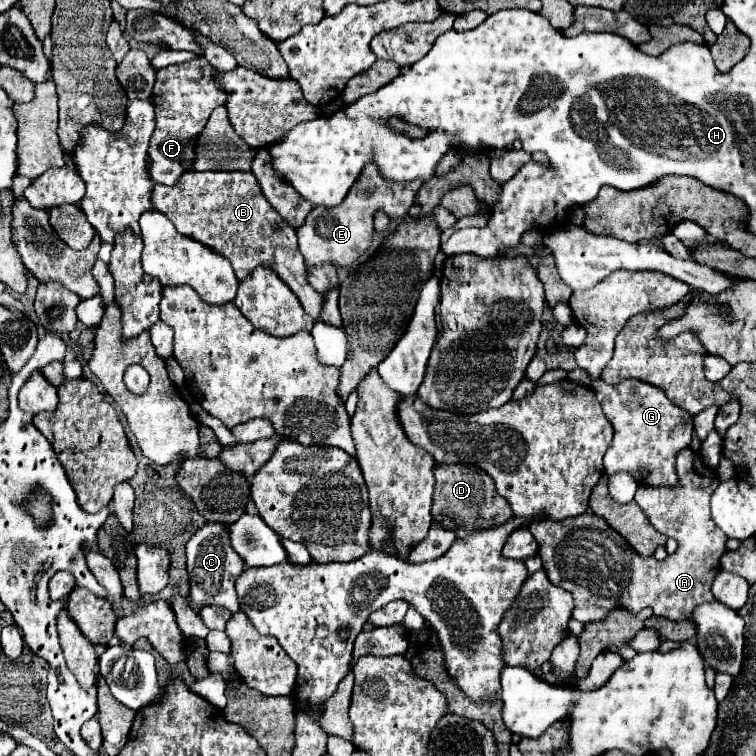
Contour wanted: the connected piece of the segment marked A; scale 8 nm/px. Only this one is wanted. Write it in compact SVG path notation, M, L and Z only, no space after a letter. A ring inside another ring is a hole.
M691 449L677 455L677 473L679 485L673 489L645 489L641 485L635 493L635 501L653 527L679 543L679 549L665 561L637 557L637 553L629 549L629 543L593 511L563 521L545 519L529 527L539 543L539 557L543 559L549 581L573 595L573 619L589 623L601 621L601 617L615 607L625 607L631 613L651 607L659 617L681 621L689 619L691 609L697 605L715 601L711 583L719 573L719 559L727 551L727 537L715 527L709 511L709 497L713 489L717 489L719 477L713 469L705 467L701 457Z

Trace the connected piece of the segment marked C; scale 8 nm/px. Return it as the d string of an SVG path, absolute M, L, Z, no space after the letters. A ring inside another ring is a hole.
M207 523L187 541L187 571L191 579L191 603L195 605L223 605L229 611L239 611L235 593L235 579L245 569L243 559L235 553L229 539L229 529L221 523Z

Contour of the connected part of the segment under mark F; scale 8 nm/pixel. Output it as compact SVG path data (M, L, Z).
M197 57L193 61L185 61L179 65L169 65L157 71L157 81L153 89L153 105L157 127L151 135L149 159L151 159L151 177L155 183L173 187L181 173L193 169L195 161L195 145L201 135L211 111L219 105L227 103L225 89L215 81L217 69L209 65L205 57Z

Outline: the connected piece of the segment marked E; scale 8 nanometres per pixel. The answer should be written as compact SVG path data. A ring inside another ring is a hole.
M371 161L363 167L361 175L357 177L353 189L349 189L345 201L337 207L315 207L305 225L297 229L299 237L299 251L305 257L307 265L319 265L319 263L331 263L349 267L357 263L363 255L369 253L371 239L373 239L373 215L375 211L385 211L389 217L403 219L413 205L413 193L417 193L421 187L421 179L409 181L409 183L393 183L387 181L379 167Z

